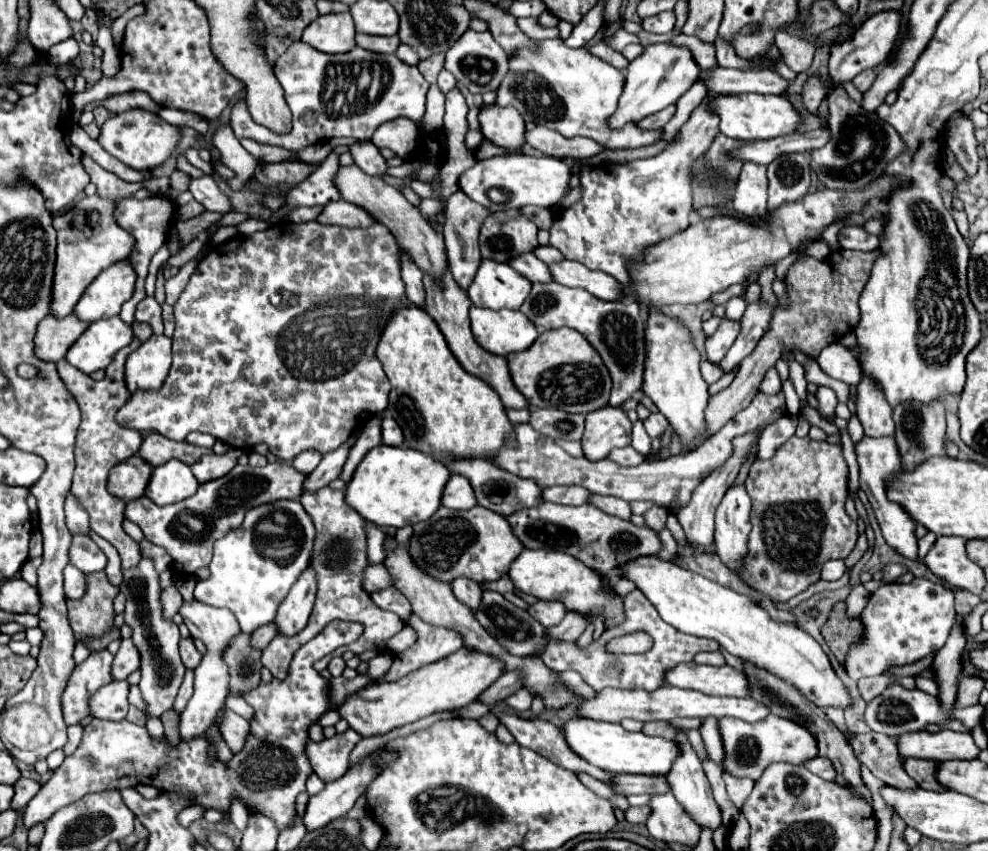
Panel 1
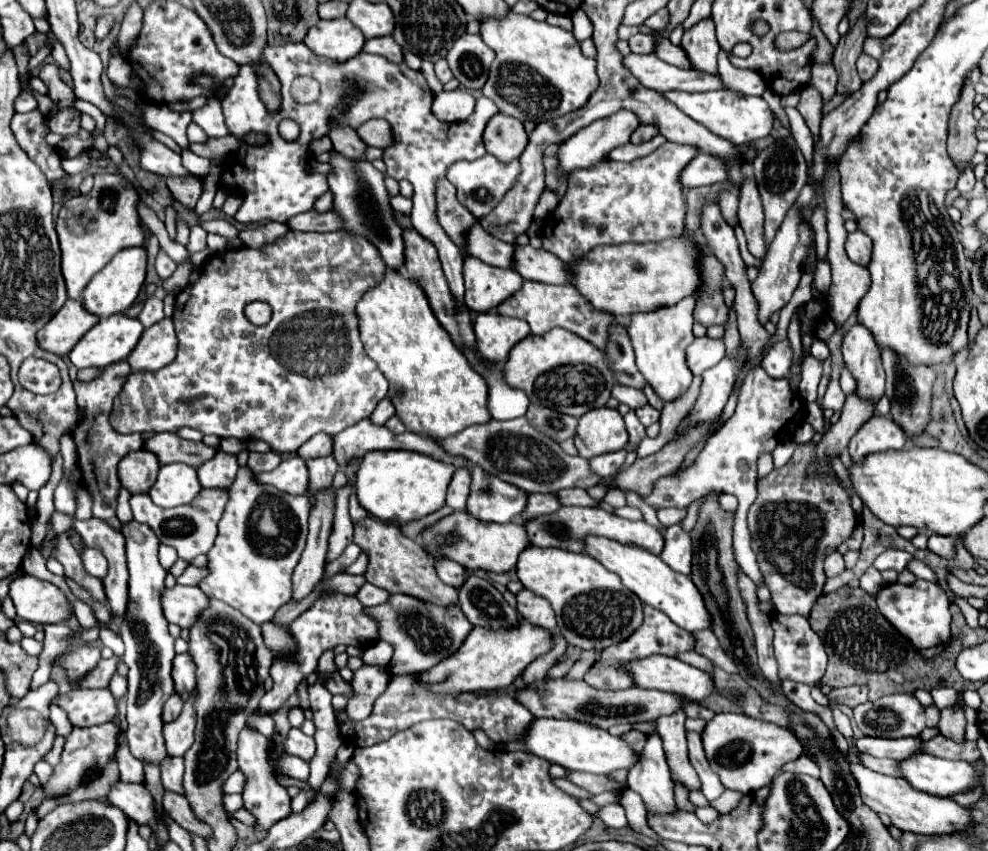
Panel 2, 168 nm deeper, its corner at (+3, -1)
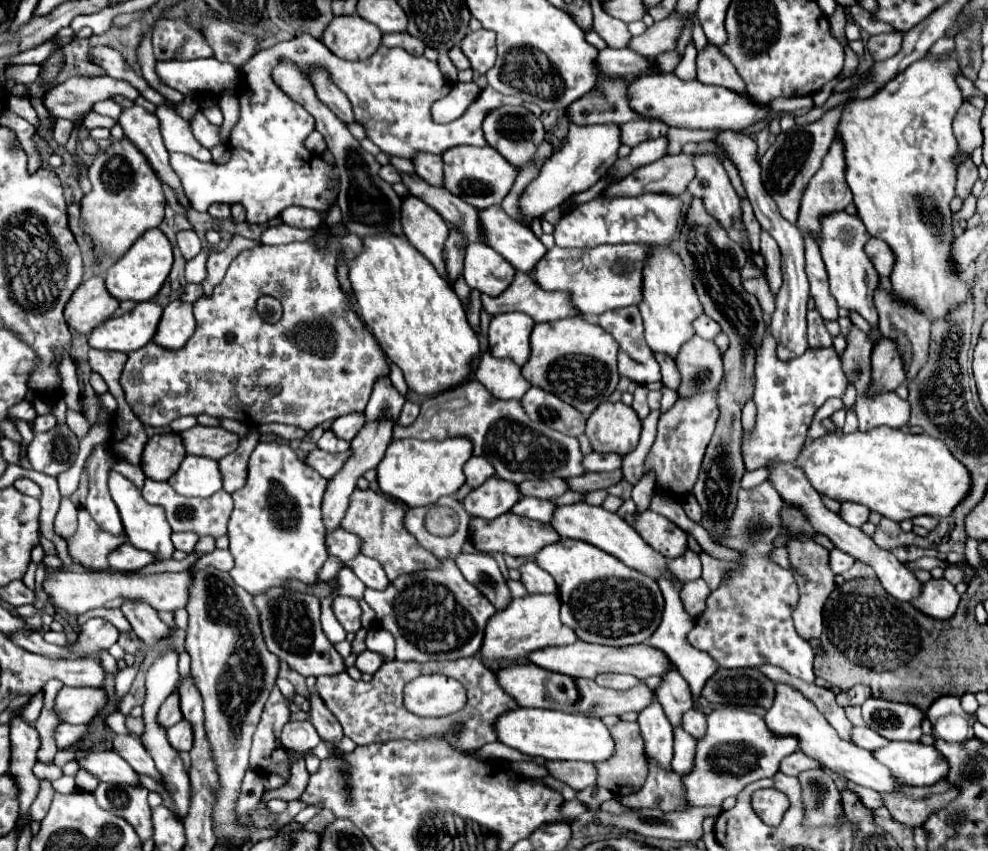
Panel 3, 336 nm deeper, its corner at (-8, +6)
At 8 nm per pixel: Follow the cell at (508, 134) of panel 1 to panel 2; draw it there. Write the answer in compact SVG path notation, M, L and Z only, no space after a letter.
M498 112L488 120L484 130L484 146L488 154L494 154L502 162L510 162L524 152L526 144L528 134L518 118Z

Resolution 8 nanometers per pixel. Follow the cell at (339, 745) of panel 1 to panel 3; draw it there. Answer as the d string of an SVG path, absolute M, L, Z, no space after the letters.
M289 721L283 729L281 741L283 741L285 749L305 753L305 751L311 751L313 747L317 747L319 735L309 721L295 721L295 723Z

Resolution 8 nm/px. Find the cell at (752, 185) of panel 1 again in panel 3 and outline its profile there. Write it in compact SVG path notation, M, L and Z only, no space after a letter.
M761 235L761 255L765 259L765 277L773 295L777 295L781 287L781 251L771 235Z

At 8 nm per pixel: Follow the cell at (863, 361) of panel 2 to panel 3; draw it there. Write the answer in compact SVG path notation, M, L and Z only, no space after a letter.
M833 211L827 217L821 219L821 255L829 273L829 285L831 285L831 295L837 299L841 307L855 309L859 315L863 315L871 325L873 333L869 333L869 339L877 343L881 339L881 333L877 329L877 311L873 305L873 291L879 283L879 275L865 255L863 247L871 239L867 233L863 221L857 215L849 215L845 211Z

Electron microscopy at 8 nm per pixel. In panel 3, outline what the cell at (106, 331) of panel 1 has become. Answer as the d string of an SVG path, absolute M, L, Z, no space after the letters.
M155 301L137 303L133 311L123 313L121 317L107 319L101 323L91 335L89 345L93 349L107 349L107 351L135 351L145 347L161 321L163 307Z

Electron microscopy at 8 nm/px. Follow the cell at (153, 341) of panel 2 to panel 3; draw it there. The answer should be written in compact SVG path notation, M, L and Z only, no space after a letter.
M175 299L165 307L153 341L167 349L181 349L193 335L193 331L195 331L193 303L183 303L181 299Z

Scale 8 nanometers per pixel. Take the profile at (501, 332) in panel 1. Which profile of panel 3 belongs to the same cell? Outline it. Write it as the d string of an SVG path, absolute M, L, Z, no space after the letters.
M501 313L491 319L489 325L489 351L495 357L507 357L519 367L527 363L531 345L529 337L535 321L525 313Z

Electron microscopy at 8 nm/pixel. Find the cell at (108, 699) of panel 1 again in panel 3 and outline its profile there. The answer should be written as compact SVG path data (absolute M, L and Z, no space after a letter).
M63 687L55 697L55 713L63 723L89 723L105 707L105 693L93 687Z

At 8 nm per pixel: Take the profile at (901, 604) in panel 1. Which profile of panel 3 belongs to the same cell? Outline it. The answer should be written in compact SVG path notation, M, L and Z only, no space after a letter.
M931 579L923 585L921 595L913 601L921 613L933 619L949 619L959 605L959 593L947 579Z

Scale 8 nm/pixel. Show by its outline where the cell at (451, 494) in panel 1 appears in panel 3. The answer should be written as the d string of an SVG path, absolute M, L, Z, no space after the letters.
M471 457L465 463L465 477L467 477L467 485L471 485L473 489L483 485L489 477L495 475L495 469L491 467L491 463L487 463L487 459L483 457Z

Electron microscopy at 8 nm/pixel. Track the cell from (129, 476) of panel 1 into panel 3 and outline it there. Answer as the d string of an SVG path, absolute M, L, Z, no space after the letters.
M155 435L147 441L147 447L145 447L145 453L141 459L143 473L155 481L167 481L179 469L179 463L185 459L185 455L187 453L185 453L185 447L183 447L179 435L175 435L173 451L163 449L159 445L159 435Z

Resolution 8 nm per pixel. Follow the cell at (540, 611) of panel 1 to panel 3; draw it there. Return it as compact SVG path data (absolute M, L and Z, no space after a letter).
M525 561L519 567L521 583L529 593L557 593L557 585L547 571L543 571L535 561Z

